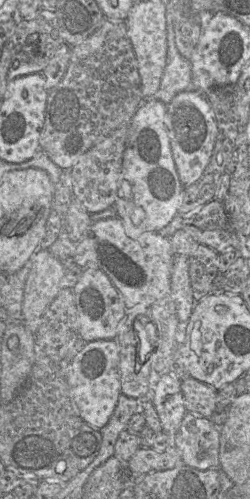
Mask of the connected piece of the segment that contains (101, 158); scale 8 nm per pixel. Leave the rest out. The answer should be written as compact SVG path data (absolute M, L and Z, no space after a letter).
M124 124L101 138L70 169L73 196L89 214L102 212L114 207L118 188L122 180L122 160L129 132L129 124Z

